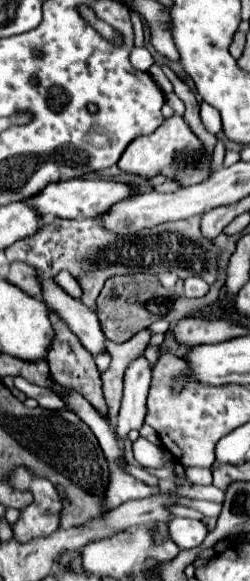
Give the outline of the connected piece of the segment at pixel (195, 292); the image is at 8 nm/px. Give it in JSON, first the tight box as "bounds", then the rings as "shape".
{"bounds":[185,278,209,298],"shape":[[[187,278],[185,280],[185,296],[187,298],[203,298],[209,292],[209,284],[205,284],[201,278]]]}

